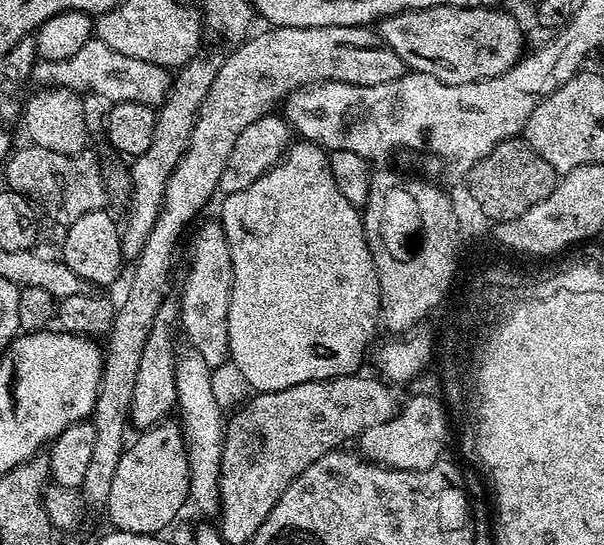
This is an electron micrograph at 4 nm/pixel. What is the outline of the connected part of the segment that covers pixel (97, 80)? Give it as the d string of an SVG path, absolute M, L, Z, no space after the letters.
M96 36L71 60L58 62L38 61L33 65L32 81L38 82L38 87L61 87L85 94L98 94L116 104L119 102L142 102L144 106L160 107L169 94L171 74L164 66L157 66L153 62L135 60L135 56L123 56L123 52L115 52L107 48L107 44L100 42Z

